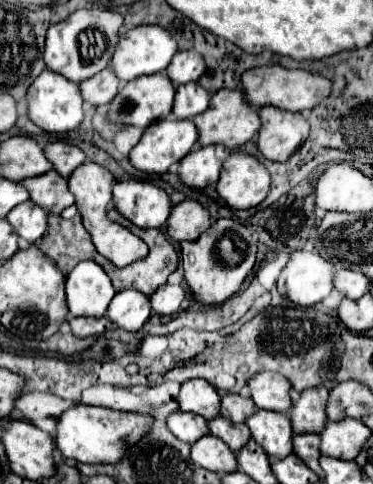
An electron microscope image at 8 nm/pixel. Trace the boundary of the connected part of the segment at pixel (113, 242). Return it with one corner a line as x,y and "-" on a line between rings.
85,161
81,167
77,167
77,171
73,171
73,175
69,175
67,181
69,181
69,191
75,197
75,207
83,219
83,225
91,233
93,245
103,257
107,257
117,267
125,267
147,255
147,245
139,237
135,237
125,227
107,219
107,209
111,205
111,187
115,183
115,177
105,167
93,161

